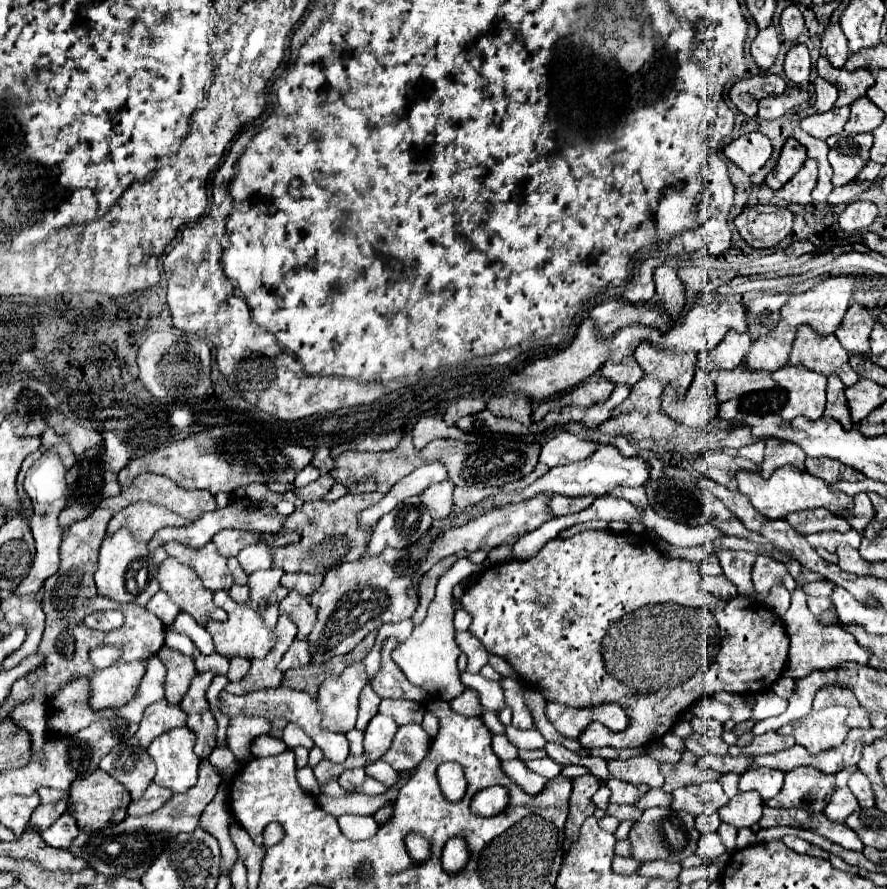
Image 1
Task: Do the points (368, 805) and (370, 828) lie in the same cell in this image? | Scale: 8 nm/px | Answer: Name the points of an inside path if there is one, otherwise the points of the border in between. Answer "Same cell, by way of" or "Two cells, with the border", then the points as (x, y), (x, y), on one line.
Two cells, with the border (336, 817), (342, 816), (343, 814), (373, 816)

